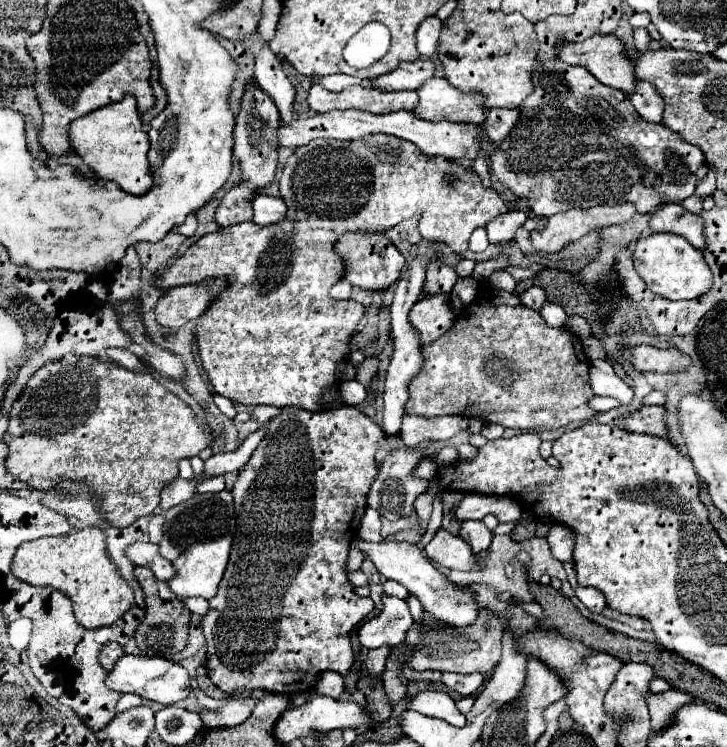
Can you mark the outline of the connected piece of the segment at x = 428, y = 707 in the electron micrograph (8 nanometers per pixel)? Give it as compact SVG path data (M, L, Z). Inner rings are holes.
M420 692L416 694L410 704L408 704L410 710L416 710L424 716L432 716L432 718L440 718L456 728L462 728L464 726L464 716L458 712L454 700L444 694L444 692Z

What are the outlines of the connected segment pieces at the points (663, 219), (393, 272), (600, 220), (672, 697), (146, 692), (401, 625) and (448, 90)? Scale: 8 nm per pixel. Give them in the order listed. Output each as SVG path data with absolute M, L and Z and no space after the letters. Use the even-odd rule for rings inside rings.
M682 204L660 206L650 220L652 232L672 232L686 238L694 248L704 250L704 220L688 212Z
M346 234L338 240L338 252L348 262L344 278L352 286L360 286L366 290L386 290L400 278L400 272L406 264L404 256L384 234Z
M616 204L616 206L594 206L588 210L568 210L548 218L548 226L543 231L533 231L530 238L533 246L542 254L560 252L568 242L578 240L592 228L624 224L636 214L632 204Z
M676 688L664 692L664 694L648 694L646 702L650 708L650 718L652 718L652 730L660 730L664 728L664 724L668 724L668 720L672 720L672 716L676 716L676 708L680 704L686 704L688 700L694 700L690 694L680 692Z
M122 656L116 660L112 672L106 678L106 686L120 694L138 694L140 698L158 702L158 704L176 704L190 694L190 676L180 666L166 658L146 658L146 656Z
M384 596L384 610L380 616L368 620L358 630L358 640L366 648L394 648L402 644L406 630L412 624L412 616L406 600Z
M444 78L426 80L420 90L418 106L412 110L414 116L430 122L470 122L480 124L484 120L484 96L476 96L476 92L460 92L448 84Z

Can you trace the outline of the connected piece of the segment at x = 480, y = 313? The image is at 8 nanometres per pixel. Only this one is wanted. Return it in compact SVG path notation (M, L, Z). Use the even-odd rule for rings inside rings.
M479 286L474 302L462 308L456 316L450 332L440 336L428 346L422 346L424 364L410 382L410 398L406 402L406 414L436 418L458 414L464 418L480 418L482 422L498 422L506 428L518 430L552 430L570 422L592 420L598 416L588 402L594 398L590 388L588 368L590 362L580 350L578 340L566 328L550 328L544 318L528 306L494 306L487 291ZM506 366L512 372L512 382L506 384Z

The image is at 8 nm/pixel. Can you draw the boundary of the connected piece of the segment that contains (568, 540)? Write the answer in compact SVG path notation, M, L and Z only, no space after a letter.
M552 524L546 539L550 546L550 550L552 550L552 554L554 554L554 558L558 558L560 562L572 562L574 534L570 532L570 528Z

